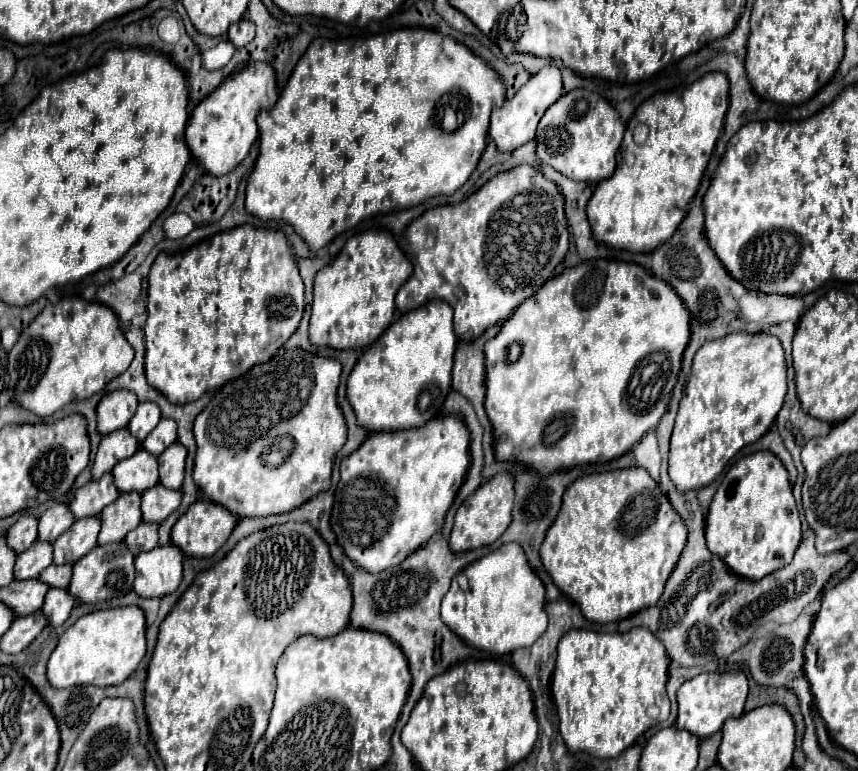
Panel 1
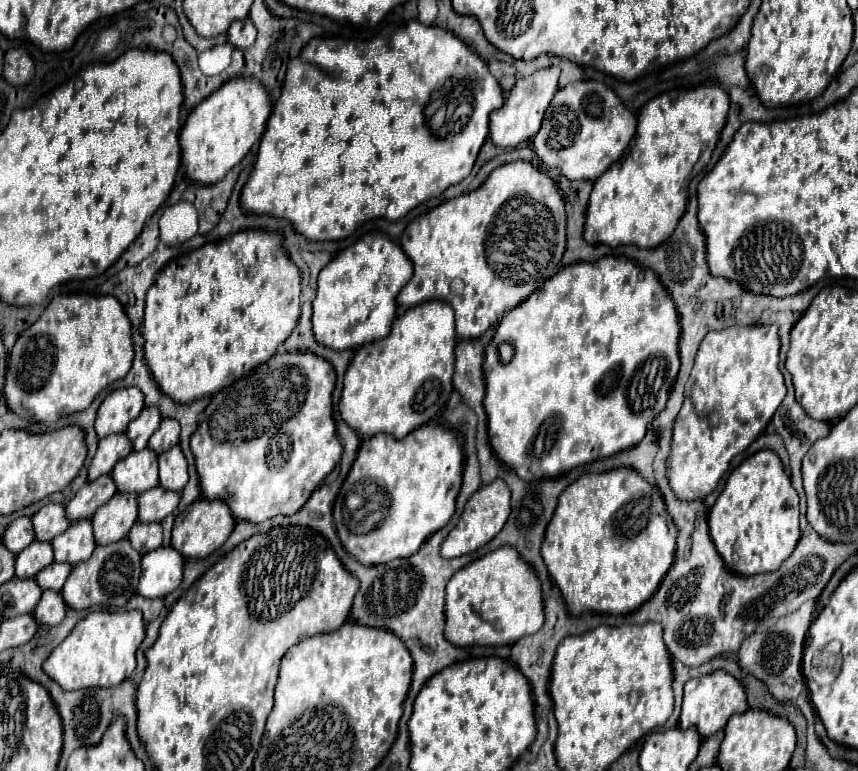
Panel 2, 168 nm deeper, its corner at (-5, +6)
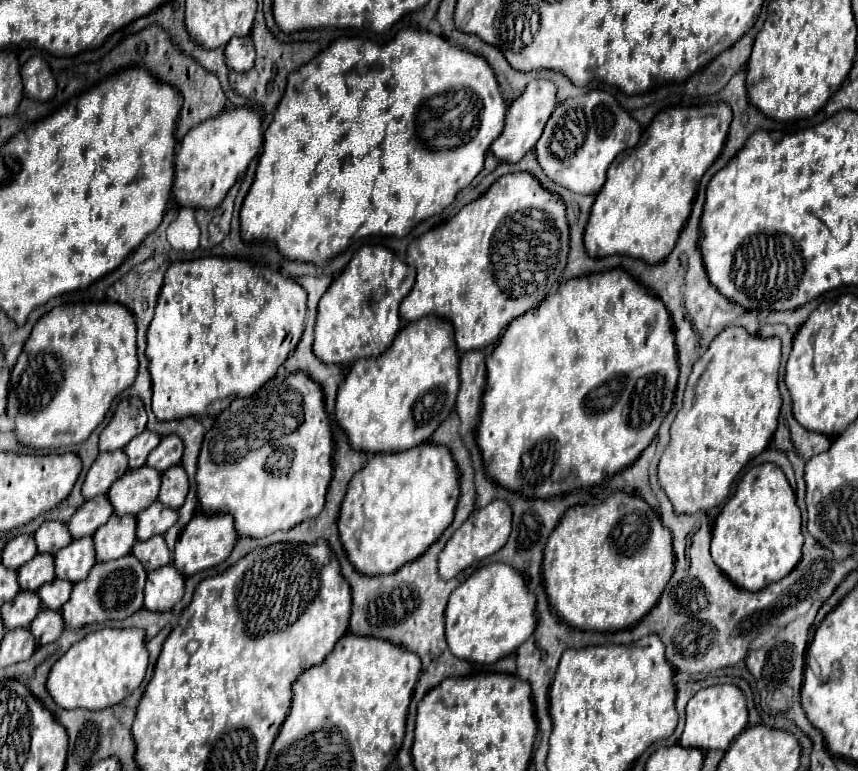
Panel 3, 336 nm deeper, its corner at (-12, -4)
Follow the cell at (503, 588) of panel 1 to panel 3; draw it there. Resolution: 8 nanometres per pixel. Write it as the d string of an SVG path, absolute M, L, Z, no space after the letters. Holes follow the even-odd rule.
M490 563L470 575L464 583L460 583L452 593L446 607L446 641L450 651L464 661L470 663L496 663L506 655L512 655L536 629L534 617L536 597L528 591L526 581L516 569L500 563Z

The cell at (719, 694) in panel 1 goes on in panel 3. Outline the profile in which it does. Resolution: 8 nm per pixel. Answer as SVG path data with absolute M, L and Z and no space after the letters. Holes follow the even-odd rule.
M716 685L716 687L702 689L688 701L686 727L680 737L680 745L698 747L704 751L710 751L710 749L726 751L730 743L738 737L738 733L742 733L746 723L748 723L746 697L736 685Z

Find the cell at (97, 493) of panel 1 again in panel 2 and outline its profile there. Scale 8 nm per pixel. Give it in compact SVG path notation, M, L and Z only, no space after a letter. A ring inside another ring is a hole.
M103 475L101 479L95 479L95 481L89 481L85 483L77 495L69 501L69 505L65 507L67 511L67 517L71 521L77 521L77 519L89 519L93 517L93 513L105 505L113 495L117 493L117 485L113 481L111 475Z

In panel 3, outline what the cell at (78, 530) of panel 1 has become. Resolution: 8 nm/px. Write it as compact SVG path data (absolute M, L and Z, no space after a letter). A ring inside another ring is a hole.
M92 537L76 539L54 555L56 577L72 581L72 583L84 581L90 569L94 567L94 563L96 563L96 553L94 553Z

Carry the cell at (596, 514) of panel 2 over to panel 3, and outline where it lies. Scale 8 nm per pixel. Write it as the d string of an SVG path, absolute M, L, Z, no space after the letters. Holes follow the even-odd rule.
M616 491L602 505L570 507L544 547L542 577L548 603L558 617L580 631L622 631L634 627L658 601L674 569L672 535L664 529L658 511L636 495Z

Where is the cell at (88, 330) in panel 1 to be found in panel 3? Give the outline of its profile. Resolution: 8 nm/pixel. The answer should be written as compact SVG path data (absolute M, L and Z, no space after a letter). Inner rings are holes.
M122 303L60 305L44 313L34 325L16 367L10 373L6 415L14 419L14 433L22 445L46 449L82 443L104 421L112 401L134 383L136 373L136 323Z

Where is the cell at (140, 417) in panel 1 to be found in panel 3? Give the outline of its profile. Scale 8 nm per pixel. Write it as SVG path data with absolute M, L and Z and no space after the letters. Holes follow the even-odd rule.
M144 431L138 437L134 437L126 447L124 453L128 455L128 467L130 469L138 469L142 465L146 465L146 459L150 455L150 451L160 443L160 435L152 433L152 431Z

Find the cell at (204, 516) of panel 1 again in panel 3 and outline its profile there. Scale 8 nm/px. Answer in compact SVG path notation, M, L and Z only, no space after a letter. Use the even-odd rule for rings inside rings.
M198 513L184 527L184 533L180 533L180 537L176 541L174 565L176 565L176 569L180 569L180 573L184 573L184 577L190 577L190 575L198 573L198 571L216 567L216 565L220 565L230 555L236 539L238 539L238 535L236 535L236 529L234 529L232 515L226 513L226 515L206 517L202 513Z

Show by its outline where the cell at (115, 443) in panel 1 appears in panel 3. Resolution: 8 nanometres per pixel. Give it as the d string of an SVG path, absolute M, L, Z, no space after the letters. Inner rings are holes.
M122 449L100 453L84 479L84 485L82 485L84 499L92 499L96 495L108 493L110 485L118 477L122 477L126 469L128 469L128 457Z

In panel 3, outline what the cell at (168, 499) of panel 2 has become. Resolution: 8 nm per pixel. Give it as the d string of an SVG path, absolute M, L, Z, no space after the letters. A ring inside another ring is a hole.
M156 501L152 507L138 513L136 521L138 521L136 527L138 541L148 541L154 535L166 533L166 529L170 529L178 521L178 513L174 509L160 505L160 501Z

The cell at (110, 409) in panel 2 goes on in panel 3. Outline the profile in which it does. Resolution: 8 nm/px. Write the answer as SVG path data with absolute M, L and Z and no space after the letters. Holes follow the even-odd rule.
M130 397L122 401L112 415L110 423L100 433L100 451L116 451L122 449L128 441L140 435L146 429L146 411L138 397ZM136 405L136 417L130 417L130 407Z

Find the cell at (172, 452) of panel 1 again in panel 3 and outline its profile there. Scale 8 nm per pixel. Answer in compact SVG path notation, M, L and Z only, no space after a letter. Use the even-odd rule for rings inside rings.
M174 465L162 473L158 501L170 509L180 509L188 493L188 477L180 465Z

